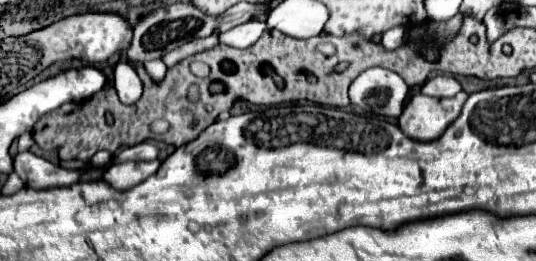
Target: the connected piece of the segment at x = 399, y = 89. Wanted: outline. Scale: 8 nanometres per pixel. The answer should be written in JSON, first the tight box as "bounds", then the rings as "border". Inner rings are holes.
{"bounds":[350,68,408,118],"border":[[[368,68],[352,82],[350,102],[378,116],[398,118],[408,92],[408,84],[392,70]]]}

